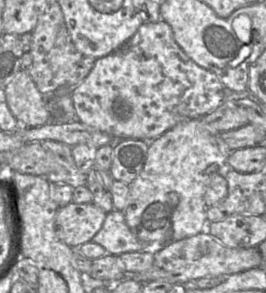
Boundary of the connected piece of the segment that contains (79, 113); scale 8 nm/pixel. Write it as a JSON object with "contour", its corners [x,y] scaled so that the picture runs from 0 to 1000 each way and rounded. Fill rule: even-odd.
{"contour":[[[602,65],[538,75],[455,160],[361,201],[331,259],[271,297],[267,331],[293,413],[406,454],[436,478],[515,471],[564,485],[684,413],[756,403],[808,375],[842,345],[842,314],[823,266],[714,201],[658,140],[639,85]]]}

